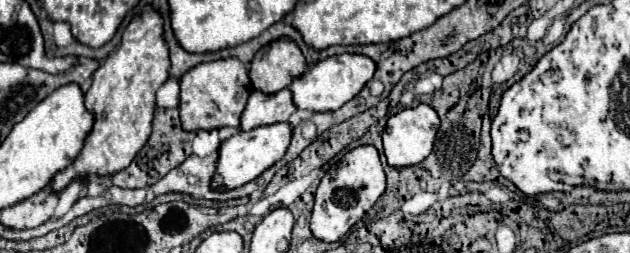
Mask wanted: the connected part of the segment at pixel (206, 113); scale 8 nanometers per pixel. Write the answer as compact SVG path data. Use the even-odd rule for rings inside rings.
M238 58L216 60L212 64L198 64L188 70L180 80L180 120L186 132L198 130L218 130L218 128L238 128L240 116L250 98L252 86L248 78L248 68Z

